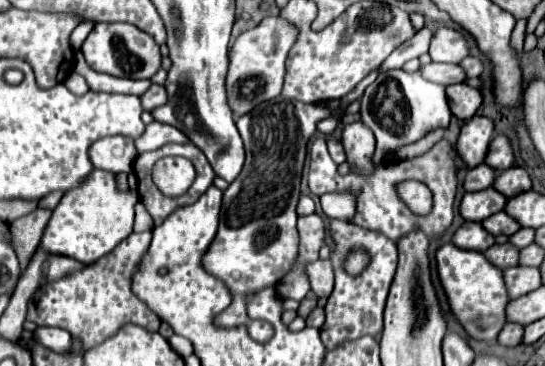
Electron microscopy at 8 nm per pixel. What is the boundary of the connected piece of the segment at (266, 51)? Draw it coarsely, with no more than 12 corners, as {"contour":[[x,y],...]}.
{"contour":[[265,17],[229,51],[235,117],[275,99],[297,29]]}

